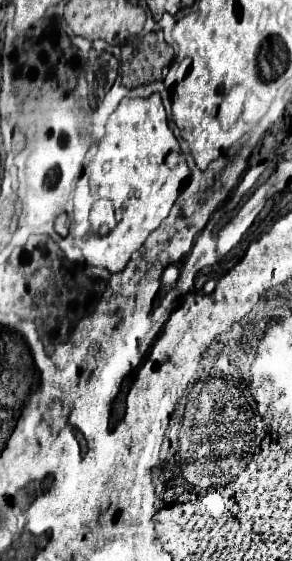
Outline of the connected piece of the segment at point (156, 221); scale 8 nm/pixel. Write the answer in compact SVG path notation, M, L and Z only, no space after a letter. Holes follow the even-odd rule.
M156 93L150 99L122 99L118 109L110 115L106 123L106 135L100 141L98 153L76 183L74 245L82 251L86 263L90 267L108 269L110 273L120 273L128 265L132 253L138 251L148 235L158 229L160 223L168 217L174 201L186 189L186 179L188 165L180 151L178 139L170 131L160 95ZM102 203L108 203L108 209L96 209Z

